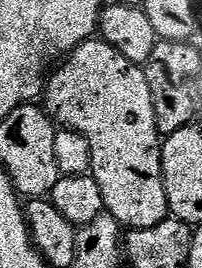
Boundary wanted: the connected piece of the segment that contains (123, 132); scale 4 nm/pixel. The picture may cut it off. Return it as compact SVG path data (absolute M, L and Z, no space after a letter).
M100 39L84 41L64 58L63 64L65 66L57 74L54 72L48 78L43 94L43 108L48 114L55 114L58 126L74 129L87 139L93 164L91 175L99 183L99 191L103 191L105 212L130 230L146 229L163 223L170 216L161 162L163 137L157 132L151 87L147 87L144 68L119 55L115 47Z

